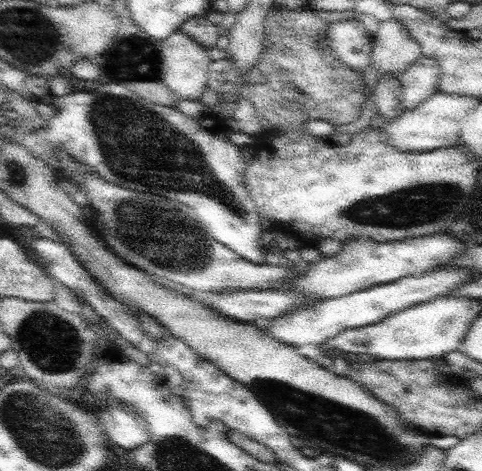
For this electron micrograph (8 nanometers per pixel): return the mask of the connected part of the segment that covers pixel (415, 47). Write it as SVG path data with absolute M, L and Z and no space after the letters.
M391 18L379 24L377 32L373 35L371 56L371 63L378 73L377 76L384 76L386 74L399 78L422 55L420 43L399 20Z

